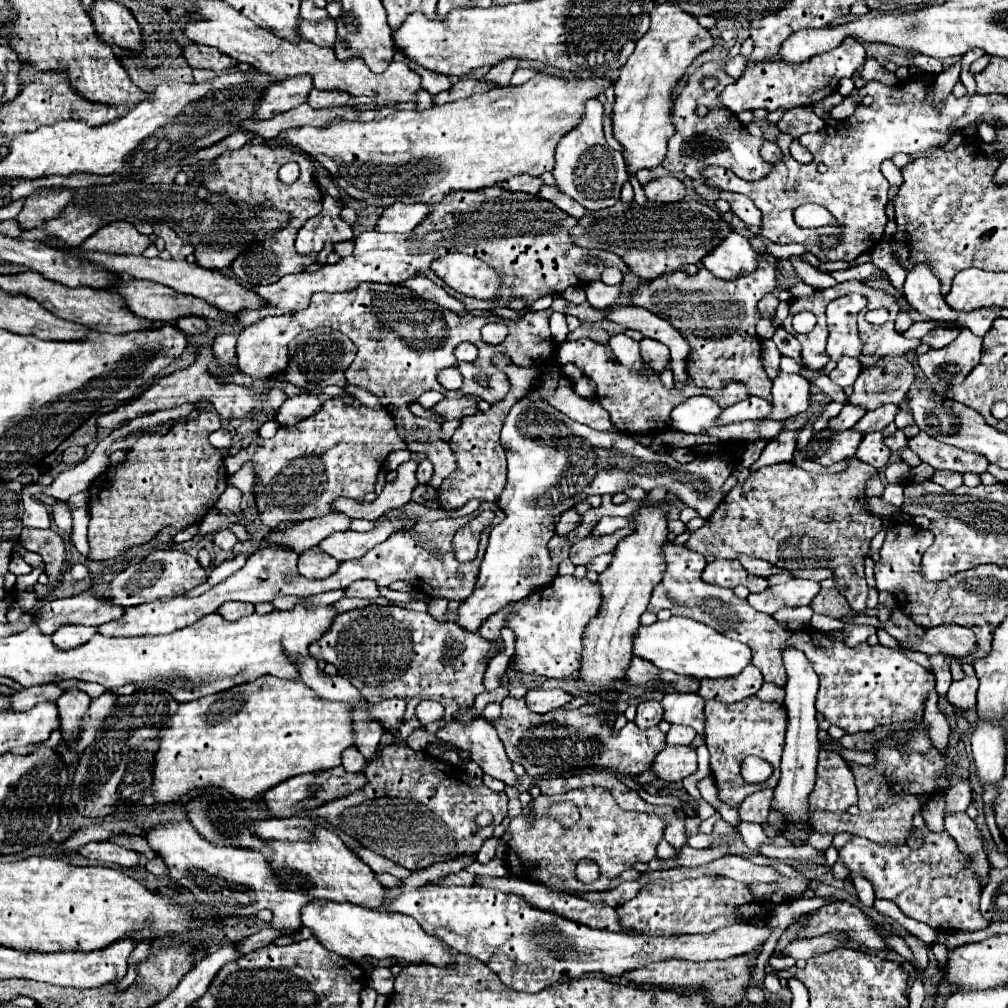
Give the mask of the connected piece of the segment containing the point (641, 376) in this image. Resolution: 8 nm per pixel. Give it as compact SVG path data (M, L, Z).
M577 339L577 341L565 341L561 345L561 349L557 351L557 359L561 365L565 363L577 363L577 367L581 367L583 375L587 375L589 379L595 381L597 385L597 401L605 407L605 411L611 415L613 425L619 431L627 431L627 433L635 433L635 431L659 431L663 427L671 425L671 409L677 407L679 403L683 403L685 399L693 397L693 395L707 395L713 397L713 401L721 407L727 409L733 403L739 403L743 399L749 397L747 389L743 383L727 383L723 389L705 389L705 387L697 387L693 385L693 381L689 379L687 385L683 385L681 389L673 387L671 391L667 391L661 381L659 375L645 375L645 371L631 371L627 367L623 367L617 361L611 361L607 357L609 349L591 341L591 339Z

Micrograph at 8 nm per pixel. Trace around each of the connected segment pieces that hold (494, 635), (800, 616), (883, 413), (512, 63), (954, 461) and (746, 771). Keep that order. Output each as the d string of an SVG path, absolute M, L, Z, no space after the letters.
M513 605L505 607L503 611L499 611L499 613L491 615L491 617L481 625L479 633L483 635L483 639L489 639L489 641L499 641L499 639L501 639L501 627L503 627L505 615L507 615L507 613L511 613L511 609L513 609Z
M785 607L785 609L779 609L773 617L777 619L779 625L783 625L783 627L791 627L791 631L797 631L797 627L803 629L803 627L809 625L811 615L813 615L811 607L799 607L799 609Z
M885 405L885 407L879 407L875 411L869 411L859 419L859 423L855 423L853 429L861 431L863 435L873 433L873 431L883 431L889 423L893 423L897 409L899 407L895 407L895 405Z
M507 59L495 67L489 69L489 73L483 77L483 81L487 83L493 83L493 85L509 85L509 79L513 75L513 71L519 67L519 61L517 59Z
M923 431L909 439L909 447L921 457L923 463L929 463L933 469L949 469L959 473L985 473L989 465L985 457L965 453L955 447L947 447L937 439L925 435Z
M747 757L743 761L743 779L745 781L765 781L769 777L769 763L759 757Z

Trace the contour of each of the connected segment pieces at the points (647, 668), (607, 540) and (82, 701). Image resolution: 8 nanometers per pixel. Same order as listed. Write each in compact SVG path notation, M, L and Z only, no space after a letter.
M639 657L631 659L631 665L627 669L627 679L629 683L649 683L659 679L659 669L653 667L653 663L643 661Z
M623 527L623 529L617 529L611 535L599 535L599 537L593 537L589 533L585 539L571 545L571 561L575 565L587 565L593 557L603 555L603 553L611 553L617 547L617 543L625 535L629 535L631 531L633 531L631 527Z
M65 689L65 695L57 699L59 717L61 717L61 733L69 745L75 745L77 741L79 723L85 711L89 709L89 703L91 703L91 697L79 689Z

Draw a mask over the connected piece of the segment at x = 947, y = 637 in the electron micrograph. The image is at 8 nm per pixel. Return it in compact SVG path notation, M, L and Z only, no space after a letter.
M941 625L927 629L921 637L907 637L905 641L899 641L903 649L909 651L921 651L925 655L953 655L957 659L969 655L975 651L975 635L971 629L959 627L959 625Z

